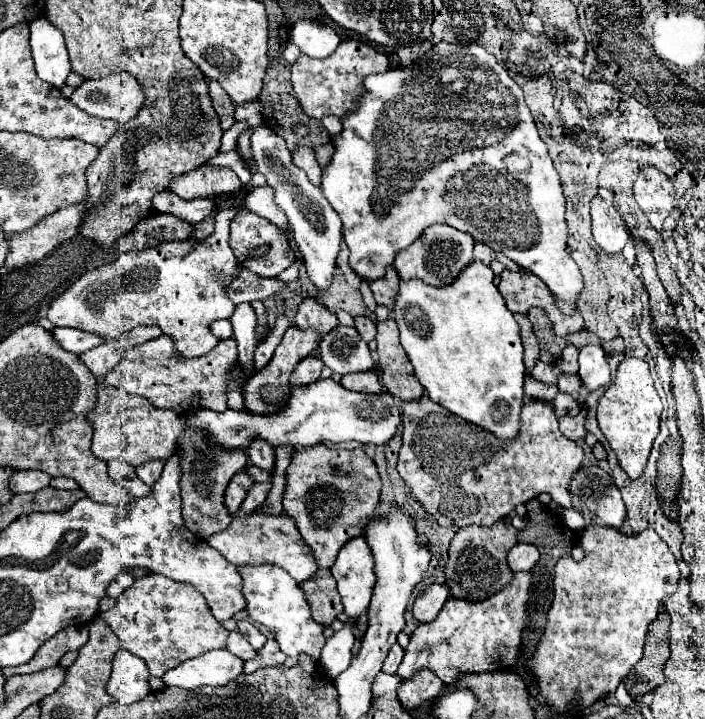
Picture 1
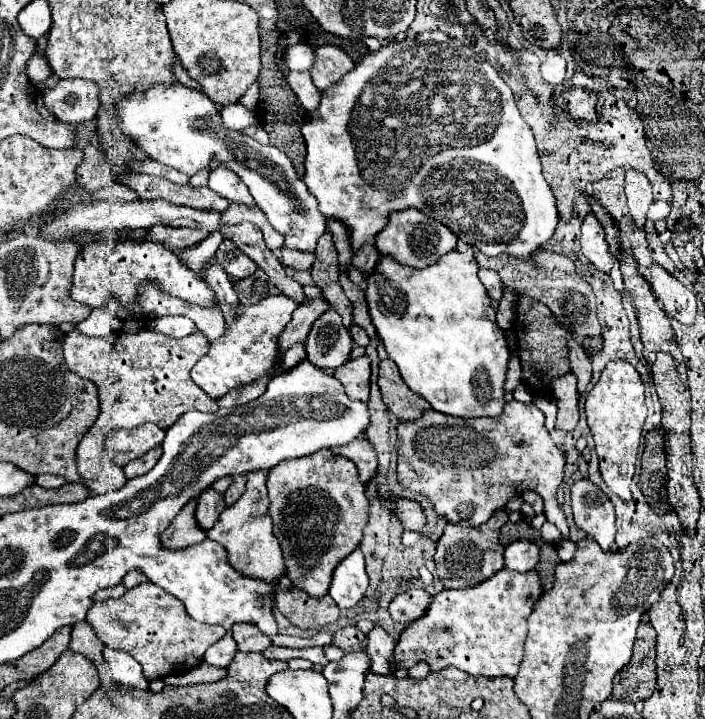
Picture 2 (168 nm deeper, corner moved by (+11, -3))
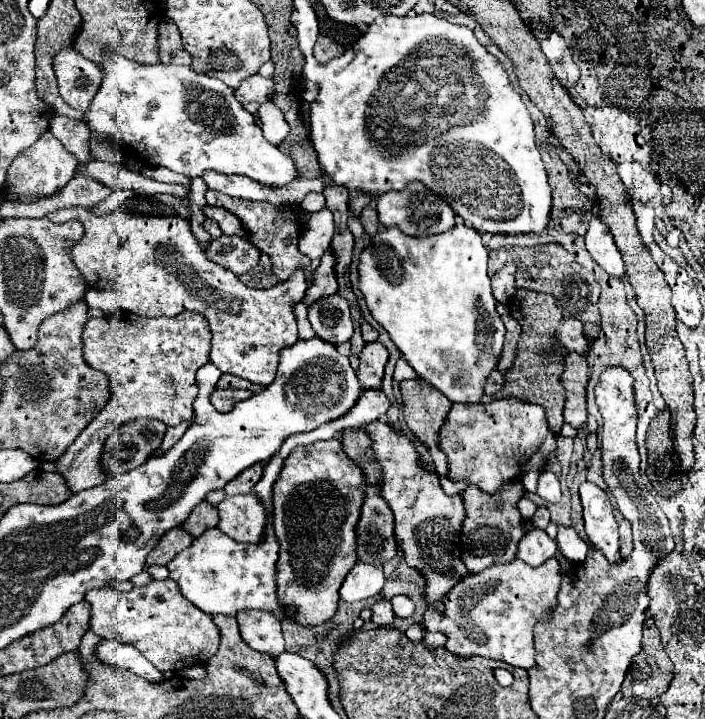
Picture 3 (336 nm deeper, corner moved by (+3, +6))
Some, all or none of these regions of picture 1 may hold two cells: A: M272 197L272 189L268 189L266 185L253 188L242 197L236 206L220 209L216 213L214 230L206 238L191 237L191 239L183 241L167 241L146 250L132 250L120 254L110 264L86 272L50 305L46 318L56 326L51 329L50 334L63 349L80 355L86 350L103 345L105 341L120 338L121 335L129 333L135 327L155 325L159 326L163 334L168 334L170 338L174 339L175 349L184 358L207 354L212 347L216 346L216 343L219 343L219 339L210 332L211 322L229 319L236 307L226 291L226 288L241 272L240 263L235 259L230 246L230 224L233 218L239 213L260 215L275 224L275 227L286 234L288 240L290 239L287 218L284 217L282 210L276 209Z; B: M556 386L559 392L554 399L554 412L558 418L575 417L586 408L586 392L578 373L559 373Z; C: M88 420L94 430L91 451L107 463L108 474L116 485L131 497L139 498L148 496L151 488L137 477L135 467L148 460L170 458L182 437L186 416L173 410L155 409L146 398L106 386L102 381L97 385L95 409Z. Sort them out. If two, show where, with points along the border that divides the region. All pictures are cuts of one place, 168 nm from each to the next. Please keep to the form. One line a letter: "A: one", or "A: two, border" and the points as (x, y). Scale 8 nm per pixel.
A: two, border (56, 327), (67, 326), (90, 330), (100, 334), (106, 340)
B: two, border (559, 391), (567, 393), (581, 409)
C: two, border (105, 462), (114, 458), (123, 459), (134, 467)

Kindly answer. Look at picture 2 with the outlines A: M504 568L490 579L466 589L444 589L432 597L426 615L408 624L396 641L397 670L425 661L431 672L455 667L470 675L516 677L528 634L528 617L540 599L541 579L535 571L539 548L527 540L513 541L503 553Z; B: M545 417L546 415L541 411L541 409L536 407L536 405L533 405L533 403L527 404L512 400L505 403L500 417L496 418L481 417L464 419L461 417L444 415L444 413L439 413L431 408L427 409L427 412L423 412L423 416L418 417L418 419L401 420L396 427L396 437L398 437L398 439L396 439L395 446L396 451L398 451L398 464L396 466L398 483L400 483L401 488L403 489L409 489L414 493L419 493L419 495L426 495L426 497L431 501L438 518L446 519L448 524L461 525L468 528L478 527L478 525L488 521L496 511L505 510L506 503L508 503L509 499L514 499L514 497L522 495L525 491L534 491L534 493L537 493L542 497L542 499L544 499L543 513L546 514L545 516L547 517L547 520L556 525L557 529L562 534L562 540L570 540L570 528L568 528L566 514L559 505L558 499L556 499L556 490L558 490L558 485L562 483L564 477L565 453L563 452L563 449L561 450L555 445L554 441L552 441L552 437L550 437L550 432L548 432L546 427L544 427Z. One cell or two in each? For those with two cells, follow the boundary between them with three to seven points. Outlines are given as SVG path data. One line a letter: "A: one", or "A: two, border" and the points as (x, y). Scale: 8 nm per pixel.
A: two, border (504, 568), (506, 567), (518, 572), (534, 570)
B: one

